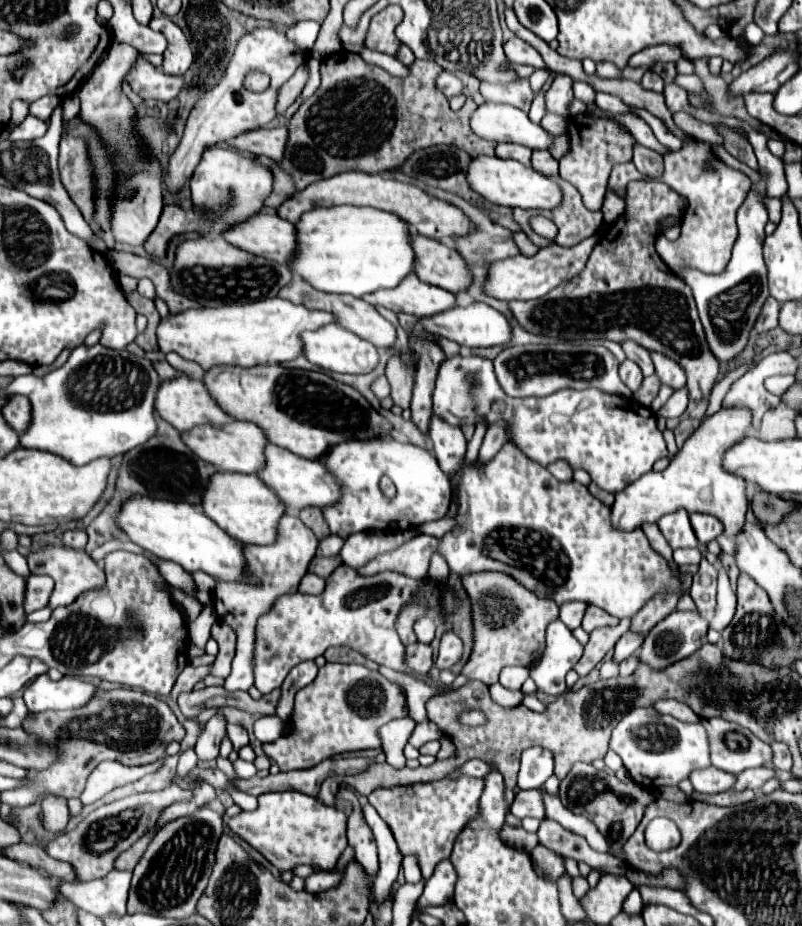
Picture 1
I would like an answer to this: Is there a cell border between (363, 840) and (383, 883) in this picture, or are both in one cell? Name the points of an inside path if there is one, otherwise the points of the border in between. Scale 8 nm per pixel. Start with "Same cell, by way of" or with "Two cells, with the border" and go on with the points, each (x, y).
Two cells, with the border (363, 807), (363, 817), (365, 817), (366, 824), (370, 827), (370, 830), (373, 832), (375, 843), (377, 844), (378, 849), (378, 869), (375, 875)

